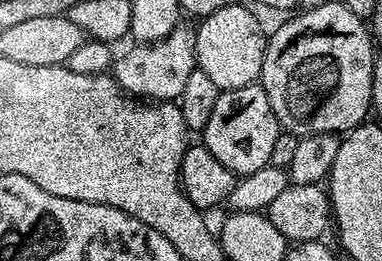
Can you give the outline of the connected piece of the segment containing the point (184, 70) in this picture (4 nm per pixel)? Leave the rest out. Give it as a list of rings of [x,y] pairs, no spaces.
[[[180,24],[163,39],[150,44],[133,44],[127,52],[114,59],[112,75],[122,91],[153,102],[171,102],[180,99],[188,75],[197,67],[195,50],[196,29]]]

